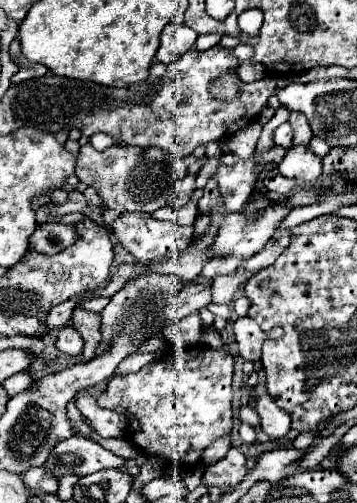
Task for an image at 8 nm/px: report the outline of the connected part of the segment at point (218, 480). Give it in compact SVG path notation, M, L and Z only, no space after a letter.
M231 447L225 459L217 461L217 465L211 465L203 473L203 481L211 487L227 487L227 485L237 485L245 477L245 455L241 449Z

